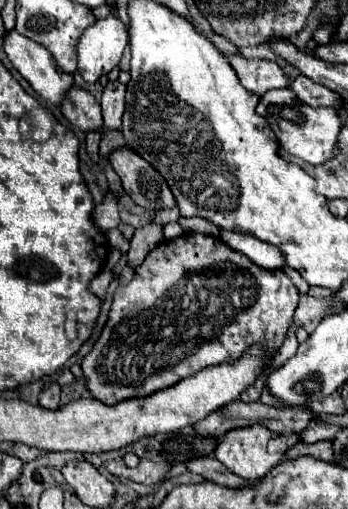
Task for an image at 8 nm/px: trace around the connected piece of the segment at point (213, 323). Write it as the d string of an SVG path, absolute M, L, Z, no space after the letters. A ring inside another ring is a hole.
M182 234L180 238L164 240L148 254L132 282L116 290L108 322L80 364L86 388L96 400L118 404L128 398L142 398L162 388L170 388L206 366L228 360L234 362L252 342L264 342L270 348L280 346L298 304L298 296L296 286L282 270L260 268L248 257L233 251L219 237ZM234 257L238 258L235 268L232 267Z

